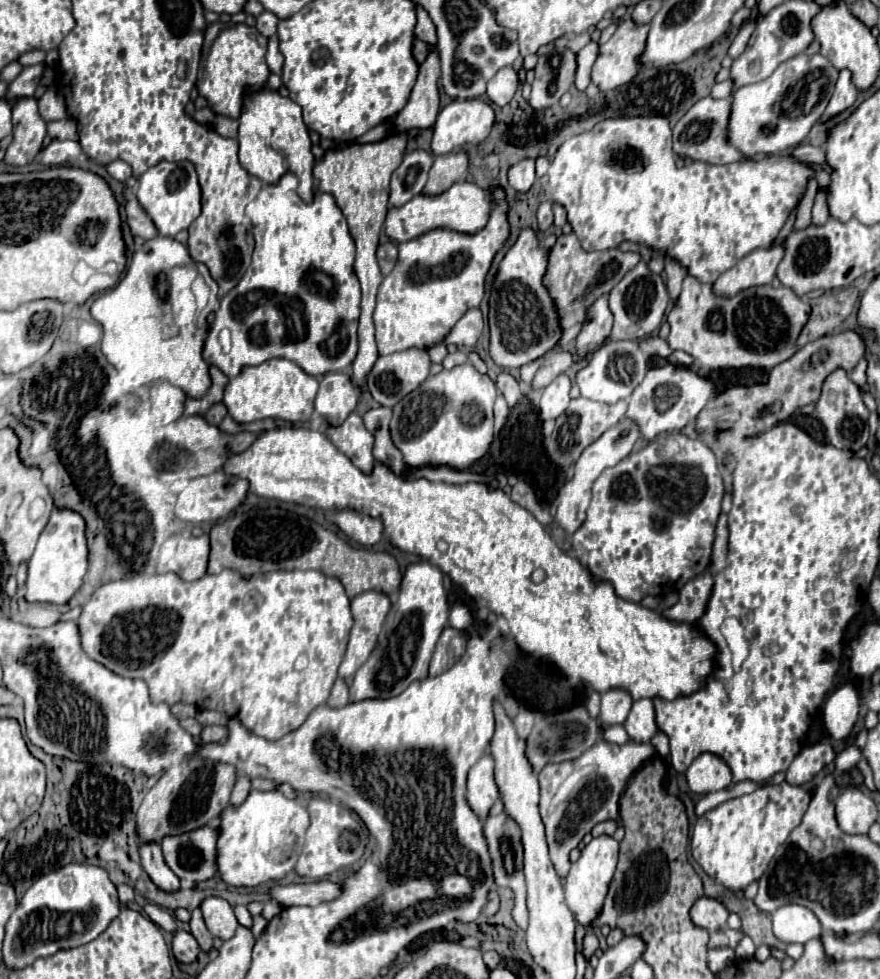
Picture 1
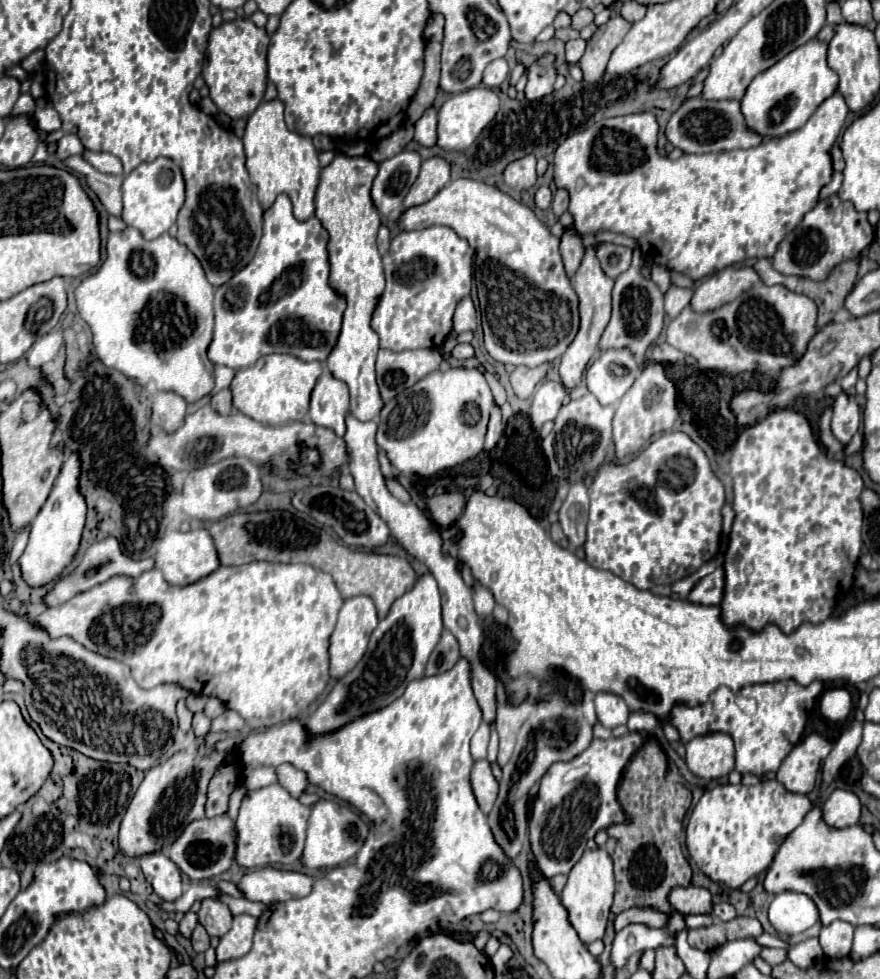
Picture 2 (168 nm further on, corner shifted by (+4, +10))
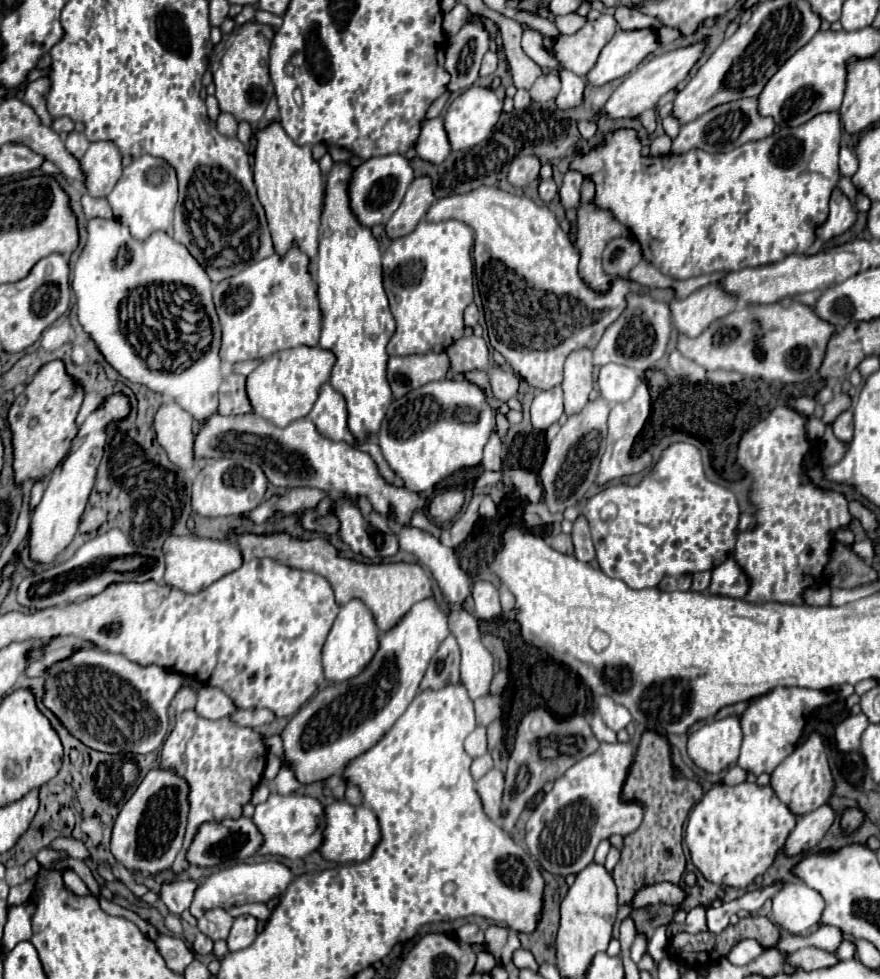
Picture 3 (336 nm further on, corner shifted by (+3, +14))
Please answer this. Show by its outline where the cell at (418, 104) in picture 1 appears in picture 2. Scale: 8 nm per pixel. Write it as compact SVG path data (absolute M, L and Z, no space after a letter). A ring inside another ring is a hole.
M428 108L422 118L416 122L416 134L414 134L414 140L420 144L420 146L434 146L436 144L436 110L434 108Z

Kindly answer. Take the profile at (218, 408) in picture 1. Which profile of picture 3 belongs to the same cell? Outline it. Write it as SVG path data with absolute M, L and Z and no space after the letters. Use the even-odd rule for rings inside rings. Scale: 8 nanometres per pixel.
M229 374L225 376L219 388L219 414L247 414L251 412L251 404L245 394L245 376Z

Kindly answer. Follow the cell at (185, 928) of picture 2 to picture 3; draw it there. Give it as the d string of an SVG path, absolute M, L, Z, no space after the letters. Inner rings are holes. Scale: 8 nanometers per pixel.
M259 862L259 864L237 864L233 868L225 868L219 870L215 874L211 874L209 878L205 878L193 898L191 904L191 914L199 920L201 914L205 914L211 908L225 908L229 910L231 906L241 906L247 902L269 902L277 896L281 896L287 886L293 880L293 872L281 864L281 862Z

